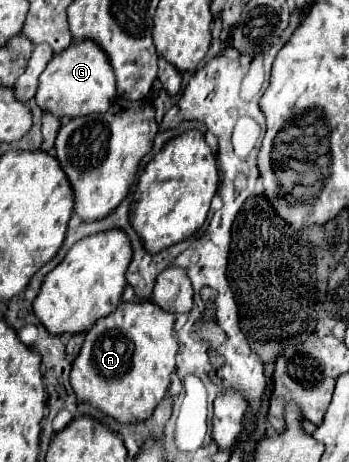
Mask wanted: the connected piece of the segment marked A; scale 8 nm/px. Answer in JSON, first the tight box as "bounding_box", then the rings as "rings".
{"bounding_box":[71,302,179,424],"rings":[[[121,302],[115,312],[97,320],[85,334],[83,348],[73,362],[71,386],[77,400],[99,408],[121,424],[147,420],[163,400],[175,370],[179,344],[175,340],[173,324],[175,316],[159,312],[151,302]]]}

